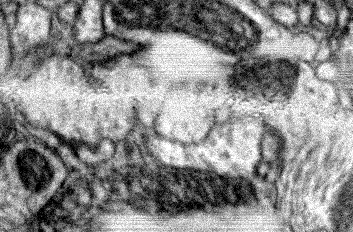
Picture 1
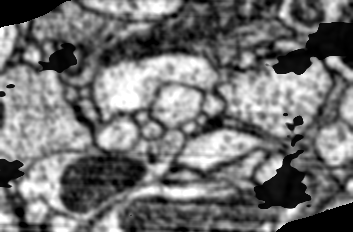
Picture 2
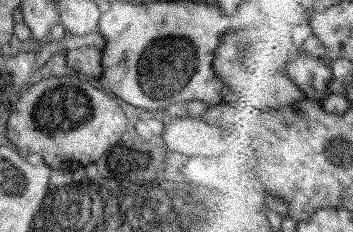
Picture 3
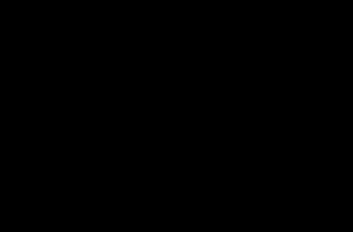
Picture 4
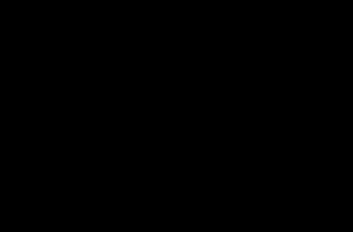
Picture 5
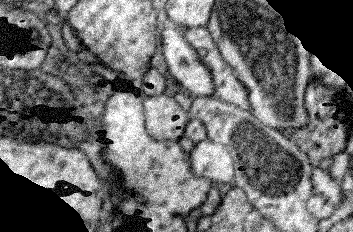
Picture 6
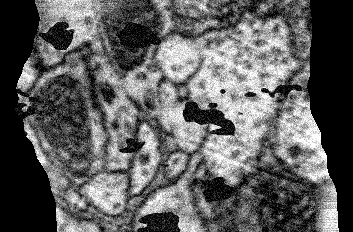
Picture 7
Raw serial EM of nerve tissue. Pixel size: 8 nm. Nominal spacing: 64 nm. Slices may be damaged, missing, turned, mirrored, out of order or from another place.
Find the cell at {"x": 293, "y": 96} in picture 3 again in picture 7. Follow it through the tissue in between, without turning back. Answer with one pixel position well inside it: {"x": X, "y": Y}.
{"x": 178, "y": 61}

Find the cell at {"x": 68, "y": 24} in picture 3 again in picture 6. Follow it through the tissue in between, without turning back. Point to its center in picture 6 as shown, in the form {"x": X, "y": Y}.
{"x": 191, "y": 9}

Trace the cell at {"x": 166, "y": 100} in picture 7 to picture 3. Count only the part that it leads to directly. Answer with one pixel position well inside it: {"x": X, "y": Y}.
{"x": 221, "y": 115}

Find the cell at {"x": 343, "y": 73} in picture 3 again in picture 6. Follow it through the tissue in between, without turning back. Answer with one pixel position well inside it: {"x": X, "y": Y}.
{"x": 320, "y": 208}

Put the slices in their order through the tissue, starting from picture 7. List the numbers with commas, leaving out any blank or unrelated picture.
7, 6, 2, 1, 3

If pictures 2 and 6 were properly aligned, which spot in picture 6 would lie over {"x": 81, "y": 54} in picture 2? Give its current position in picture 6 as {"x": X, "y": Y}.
{"x": 157, "y": 228}

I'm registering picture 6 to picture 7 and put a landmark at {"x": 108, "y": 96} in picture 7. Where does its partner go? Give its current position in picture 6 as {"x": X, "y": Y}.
{"x": 238, "y": 86}

